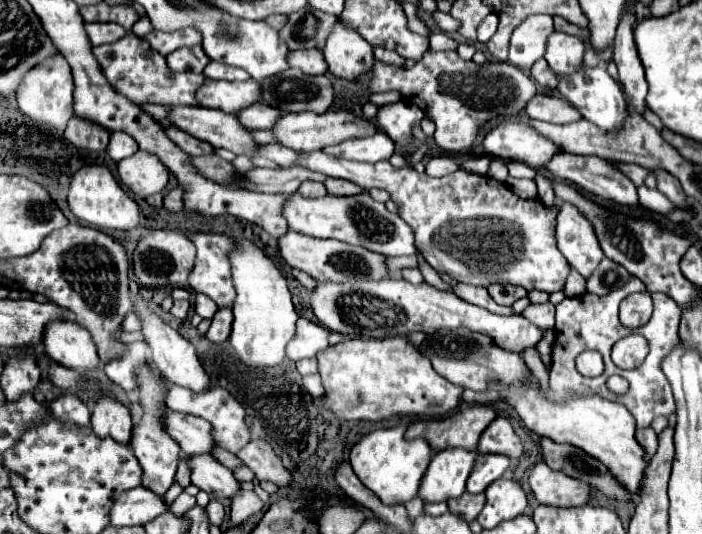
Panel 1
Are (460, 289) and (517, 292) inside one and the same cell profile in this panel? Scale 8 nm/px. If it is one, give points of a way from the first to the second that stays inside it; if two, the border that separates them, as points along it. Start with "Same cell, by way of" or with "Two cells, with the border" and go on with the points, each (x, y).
Two cells, with the border (487, 288), (489, 295), (499, 305), (510, 306)

